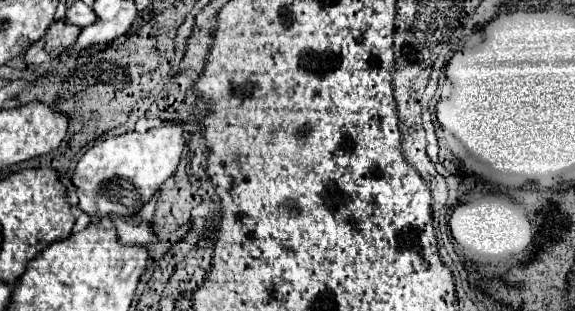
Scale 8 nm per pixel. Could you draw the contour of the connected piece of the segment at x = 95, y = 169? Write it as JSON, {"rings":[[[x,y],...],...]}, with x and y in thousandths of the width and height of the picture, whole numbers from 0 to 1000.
{"rings":[[[285,392],[257,424],[223,424],[163,463],[136,521],[129,598],[136,605],[136,662],[160,701],[240,688],[247,662],[278,611],[278,598],[306,553],[320,482],[317,392]]]}

